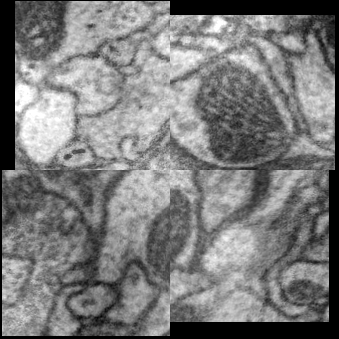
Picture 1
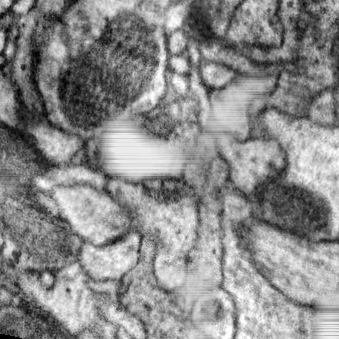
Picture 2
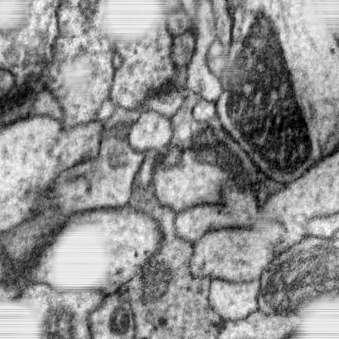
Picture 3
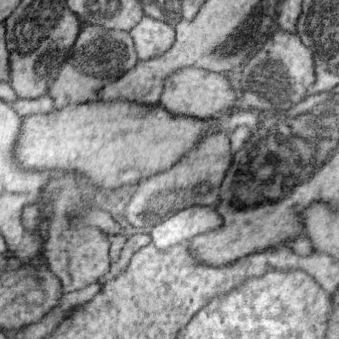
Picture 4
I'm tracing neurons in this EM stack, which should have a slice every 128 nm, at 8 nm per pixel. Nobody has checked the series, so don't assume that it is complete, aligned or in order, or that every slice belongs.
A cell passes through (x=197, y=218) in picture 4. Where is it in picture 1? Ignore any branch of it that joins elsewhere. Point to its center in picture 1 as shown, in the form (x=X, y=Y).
(x=91, y=303)

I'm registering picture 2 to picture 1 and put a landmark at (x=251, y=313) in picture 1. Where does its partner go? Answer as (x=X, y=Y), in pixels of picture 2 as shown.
(x=193, y=267)

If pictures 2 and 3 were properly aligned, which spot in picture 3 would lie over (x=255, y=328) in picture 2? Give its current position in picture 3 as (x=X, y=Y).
(x=80, y=333)

